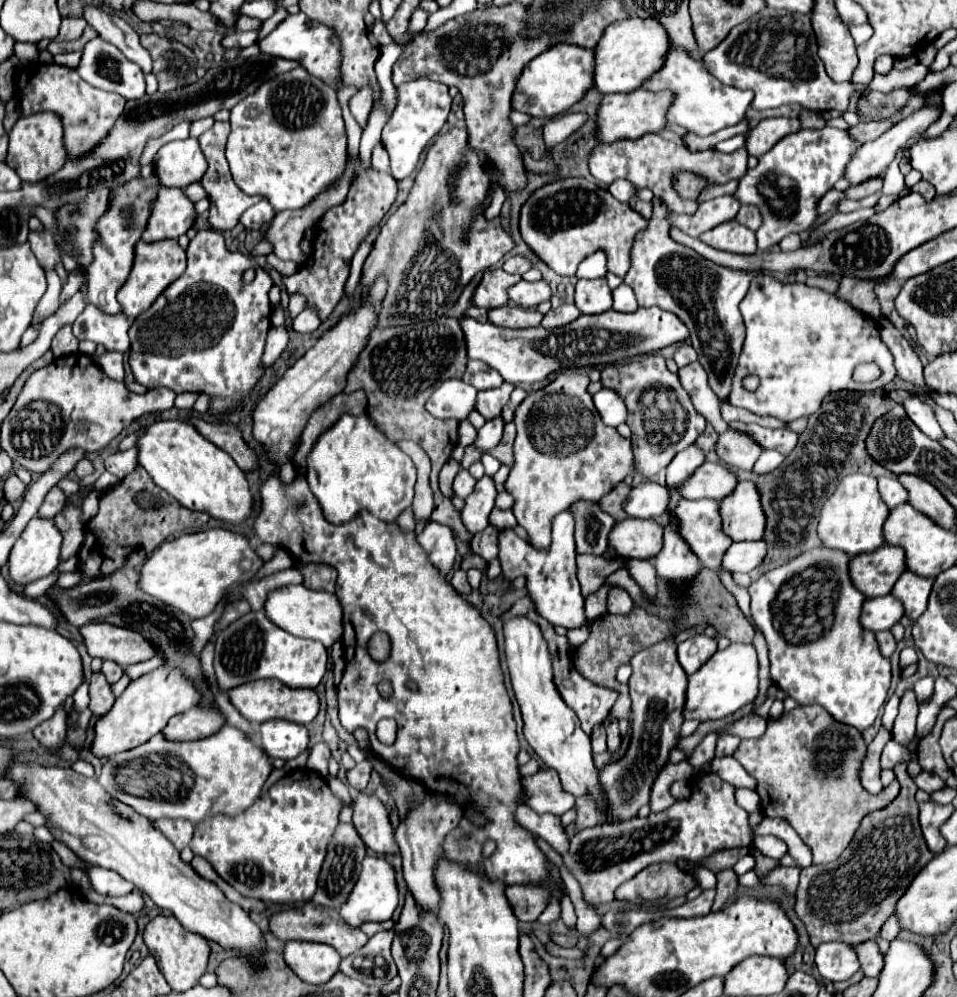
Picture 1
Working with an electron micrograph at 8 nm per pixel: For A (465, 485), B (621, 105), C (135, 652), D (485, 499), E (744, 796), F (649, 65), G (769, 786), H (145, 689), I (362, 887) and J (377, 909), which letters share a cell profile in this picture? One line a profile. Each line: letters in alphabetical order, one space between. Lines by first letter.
A
B
C
D
E
F
G
H
I J

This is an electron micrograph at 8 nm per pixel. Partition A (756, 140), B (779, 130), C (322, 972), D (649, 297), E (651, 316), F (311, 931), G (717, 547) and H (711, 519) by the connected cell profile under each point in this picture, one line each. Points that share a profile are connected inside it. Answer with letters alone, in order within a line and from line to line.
A B
C
D
E
F
G H

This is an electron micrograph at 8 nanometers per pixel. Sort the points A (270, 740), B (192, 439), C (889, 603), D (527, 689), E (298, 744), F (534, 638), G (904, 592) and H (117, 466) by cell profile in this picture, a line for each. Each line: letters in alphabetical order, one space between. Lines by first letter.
A E
B
C
D F
G
H

